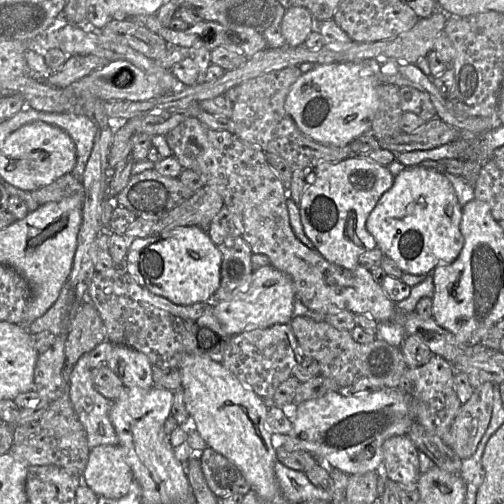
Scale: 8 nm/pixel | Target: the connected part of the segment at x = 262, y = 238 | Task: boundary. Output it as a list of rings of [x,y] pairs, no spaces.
[[[189,117],[165,135],[172,154],[184,169],[197,172],[205,180],[206,186],[214,188],[223,198],[224,205],[236,214],[243,225],[242,238],[251,248],[252,254],[264,254],[270,264],[287,274],[293,282],[295,297],[307,308],[322,314],[331,314],[340,310],[349,310],[355,314],[366,314],[376,322],[395,319],[397,314],[394,303],[377,283],[371,272],[362,265],[346,269],[327,261],[316,250],[308,249],[294,234],[286,206],[286,189],[277,173],[265,158],[265,152],[258,146],[242,141],[228,131],[218,131],[203,125],[197,118]]]

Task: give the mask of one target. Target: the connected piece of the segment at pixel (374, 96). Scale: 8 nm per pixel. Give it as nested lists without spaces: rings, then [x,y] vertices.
[[[340,62],[316,65],[301,73],[292,84],[285,100],[285,110],[299,130],[312,140],[337,147],[348,146],[351,141],[371,129],[379,106],[377,85],[381,83],[373,70],[364,63]]]

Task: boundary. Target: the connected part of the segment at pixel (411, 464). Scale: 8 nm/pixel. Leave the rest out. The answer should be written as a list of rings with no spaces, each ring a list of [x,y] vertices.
[[[407,435],[391,436],[383,443],[382,472],[401,484],[416,484],[420,476],[418,449]]]

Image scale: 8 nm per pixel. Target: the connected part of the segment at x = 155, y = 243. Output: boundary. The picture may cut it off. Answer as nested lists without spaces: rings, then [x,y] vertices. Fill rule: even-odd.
[[[182,226],[159,235],[133,239],[122,266],[151,293],[177,305],[192,305],[213,301],[213,295],[220,285],[221,262],[217,245],[203,228]]]

